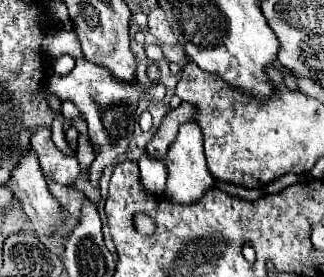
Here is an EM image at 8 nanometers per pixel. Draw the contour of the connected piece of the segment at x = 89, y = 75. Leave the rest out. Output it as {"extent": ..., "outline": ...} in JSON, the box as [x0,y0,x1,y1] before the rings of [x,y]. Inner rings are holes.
{"extent":[47,58,165,186],"outline":[[[79,58],[73,72],[69,72],[67,76],[53,76],[49,80],[47,88],[49,88],[49,92],[55,92],[55,96],[59,100],[73,102],[83,112],[83,116],[87,120],[89,136],[91,136],[93,144],[99,148],[99,156],[95,158],[95,162],[91,164],[91,170],[89,170],[89,180],[93,186],[99,184],[103,168],[113,164],[119,154],[127,152],[129,140],[133,136],[135,110],[137,110],[137,102],[139,102],[141,94],[147,92],[153,100],[163,100],[163,96],[165,96],[165,86],[161,82],[155,82],[147,90],[141,86],[139,80],[133,80],[133,82],[117,80],[107,68],[91,64],[85,58]]]}

